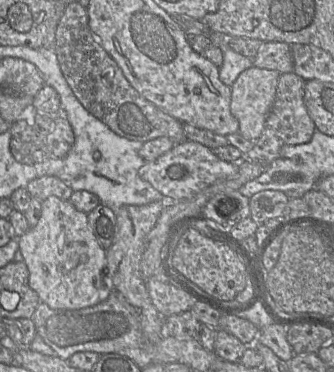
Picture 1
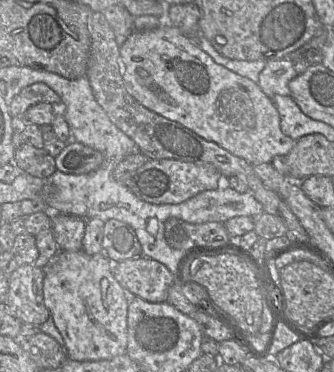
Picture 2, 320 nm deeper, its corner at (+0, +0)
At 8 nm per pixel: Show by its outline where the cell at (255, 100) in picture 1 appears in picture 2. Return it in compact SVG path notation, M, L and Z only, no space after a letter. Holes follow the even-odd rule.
M269 60L266 61L265 67L259 74L257 85L269 98L274 95L289 96L288 84L297 75L292 61Z

